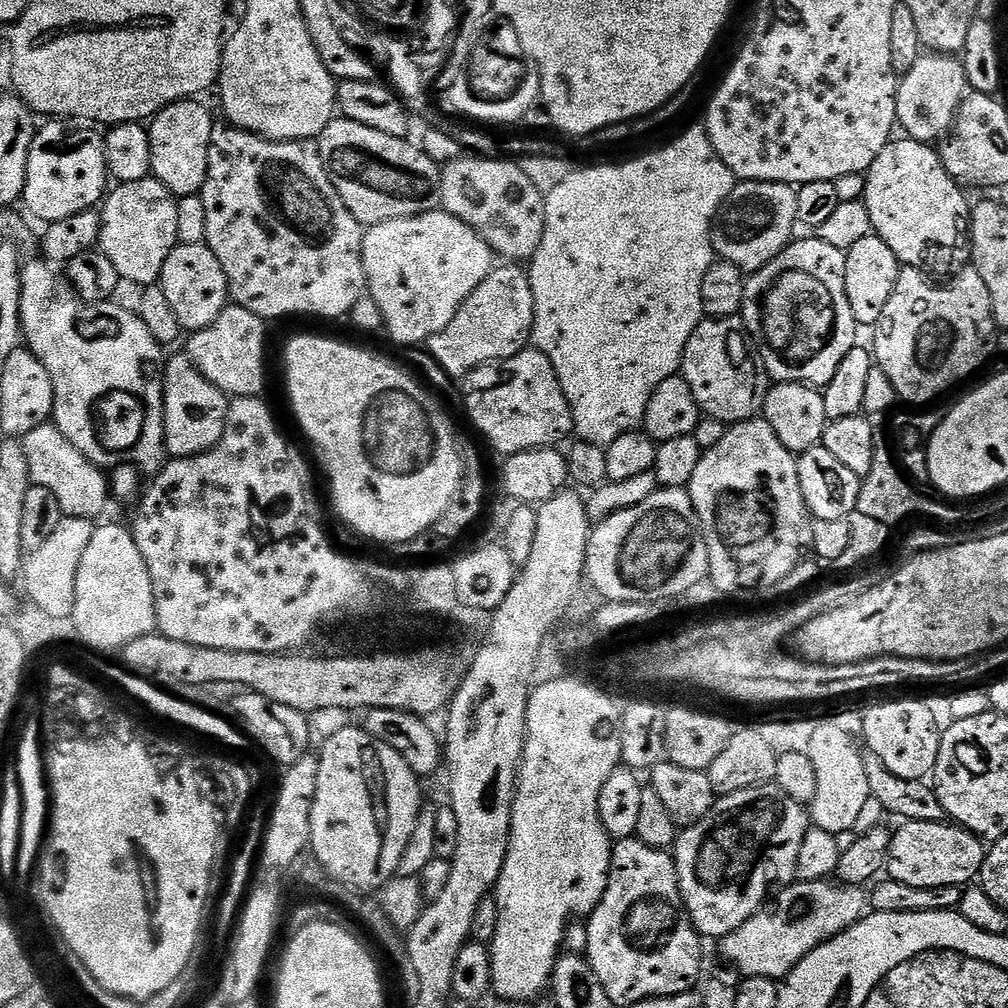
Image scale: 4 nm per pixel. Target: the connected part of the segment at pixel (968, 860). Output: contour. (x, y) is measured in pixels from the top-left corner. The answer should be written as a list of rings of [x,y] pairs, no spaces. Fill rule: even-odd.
[[[905,820],[899,826],[900,829],[892,832],[892,841],[888,847],[887,879],[906,882],[906,886],[915,888],[954,886],[963,889],[979,877],[986,844],[973,832],[948,822],[939,824],[933,820]]]

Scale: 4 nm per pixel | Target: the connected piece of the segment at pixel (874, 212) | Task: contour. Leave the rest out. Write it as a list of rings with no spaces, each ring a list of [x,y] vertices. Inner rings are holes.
[[[896,138],[884,147],[882,154],[878,154],[878,158],[874,158],[868,167],[862,199],[866,210],[870,210],[873,233],[882,238],[890,250],[894,250],[904,268],[916,268],[933,277],[947,277],[965,267],[970,260],[970,203],[964,197],[964,192],[965,189],[946,170],[940,161],[939,151],[931,143]]]

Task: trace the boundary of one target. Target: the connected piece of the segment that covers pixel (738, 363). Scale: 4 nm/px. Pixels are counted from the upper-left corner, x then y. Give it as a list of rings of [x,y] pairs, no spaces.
[[[727,316],[721,320],[701,320],[694,334],[690,334],[690,342],[686,342],[682,375],[704,416],[718,418],[731,426],[761,415],[766,388],[760,385],[762,372],[750,347],[743,319]]]

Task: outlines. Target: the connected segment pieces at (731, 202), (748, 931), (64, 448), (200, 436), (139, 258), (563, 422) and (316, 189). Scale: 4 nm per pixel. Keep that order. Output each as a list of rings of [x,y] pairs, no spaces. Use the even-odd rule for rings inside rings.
[[[746,180],[737,183],[733,192],[726,198],[726,202],[716,212],[712,220],[712,250],[719,259],[738,266],[741,272],[751,274],[766,266],[794,239],[792,231],[798,228],[796,215],[798,202],[796,188],[791,184],[775,184],[774,182],[758,182]]]
[[[801,880],[781,887],[780,892],[771,902],[765,903],[759,912],[755,912],[742,926],[730,934],[726,934],[720,941],[720,952],[727,963],[744,976],[761,976],[777,982],[783,981],[792,973],[796,963],[806,954],[810,954],[820,944],[832,940],[839,932],[844,932],[863,920],[870,908],[870,896],[863,887],[854,884],[841,884],[827,880]]]
[[[49,422],[30,430],[30,434],[22,437],[22,445],[31,483],[50,490],[57,498],[64,516],[92,520],[107,506],[110,501],[110,480],[105,469],[90,462],[90,458],[86,458],[82,450],[70,442],[70,438],[62,435],[55,423]]]
[[[187,355],[167,361],[164,369],[164,447],[172,458],[209,452],[222,438],[228,421],[229,397],[196,369]]]
[[[149,178],[116,184],[107,193],[100,212],[99,251],[118,270],[120,280],[129,280],[139,286],[152,286],[159,281],[166,258],[178,243],[177,197],[172,195],[161,180]],[[113,191],[113,192],[112,192]]]
[[[529,346],[524,351],[514,354],[505,360],[495,360],[492,364],[483,364],[463,377],[464,404],[468,407],[468,416],[472,424],[488,439],[488,444],[496,452],[501,452],[501,457],[507,458],[525,452],[531,448],[546,448],[555,445],[556,440],[563,436],[572,436],[574,425],[570,402],[558,382],[558,374],[546,358],[534,346]]]
[[[220,122],[212,129],[212,145],[208,151],[208,169],[206,182],[199,193],[202,202],[206,202],[206,238],[204,243],[222,262],[222,270],[226,274],[228,295],[231,303],[237,308],[250,310],[250,314],[260,317],[265,322],[280,320],[283,316],[325,316],[328,320],[336,320],[339,316],[347,317],[352,311],[354,302],[358,302],[368,287],[362,250],[364,249],[365,225],[356,221],[354,214],[346,210],[346,202],[334,190],[328,177],[326,166],[320,157],[320,145],[316,140],[264,140],[253,132],[243,132],[241,128],[233,128],[227,122]]]

